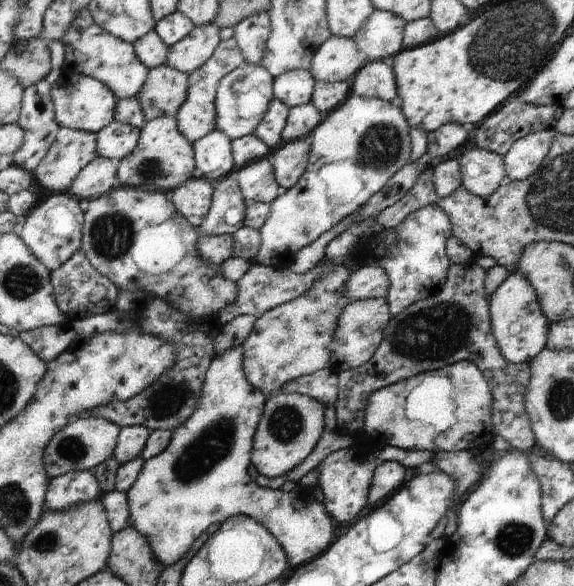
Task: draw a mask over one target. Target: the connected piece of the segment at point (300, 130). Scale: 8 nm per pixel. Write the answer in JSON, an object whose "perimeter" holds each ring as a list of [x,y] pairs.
{"perimeter":[[[311,103],[290,107],[288,121],[282,130],[281,139],[284,142],[307,138],[324,119]]]}

